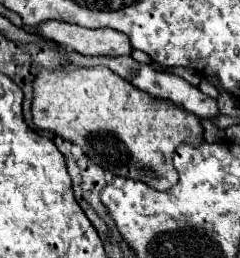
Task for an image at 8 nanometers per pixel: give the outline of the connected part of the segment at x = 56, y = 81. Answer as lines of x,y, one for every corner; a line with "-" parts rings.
92,67
92,69
72,69
72,71
40,71
34,79
34,125
38,129
50,131
60,135
74,145
82,147
86,157
90,157
102,169
126,177
126,179
140,179
158,191
170,189
178,183
178,173
172,165
172,155
182,143
190,143
190,147
198,147
204,141
204,129
200,119
192,113
186,113
180,107
174,107
168,101
152,99
148,93
136,89
126,79
114,75
106,67

